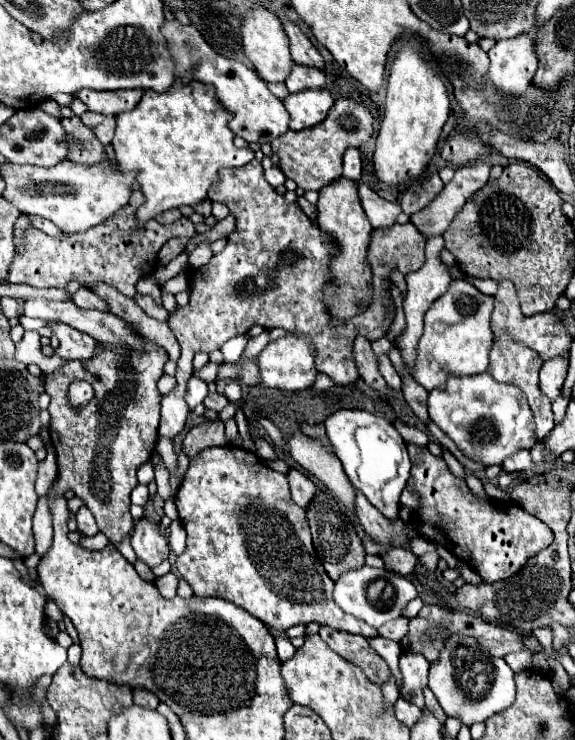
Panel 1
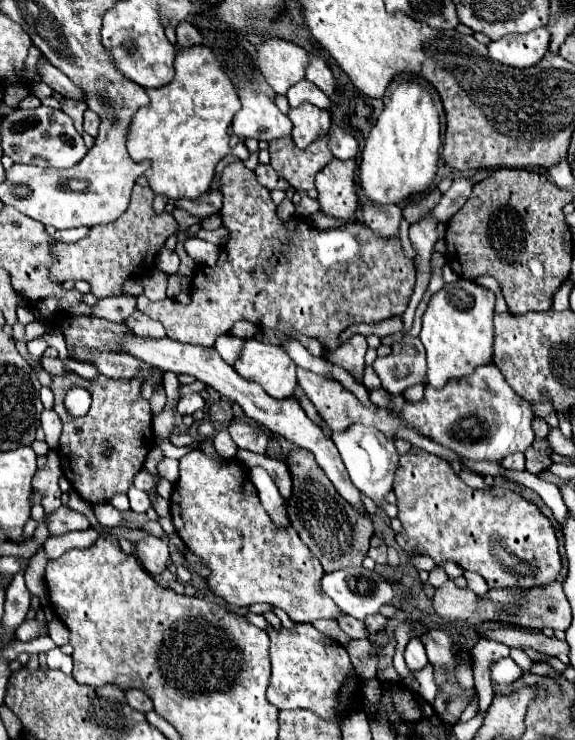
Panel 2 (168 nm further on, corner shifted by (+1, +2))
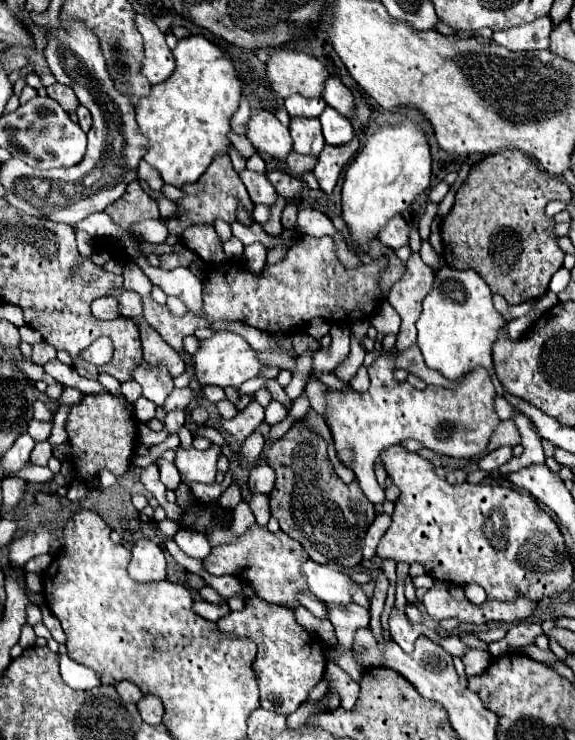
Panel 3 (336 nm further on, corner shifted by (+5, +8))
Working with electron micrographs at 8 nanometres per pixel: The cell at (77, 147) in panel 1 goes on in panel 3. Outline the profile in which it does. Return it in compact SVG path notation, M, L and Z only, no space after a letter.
M63 84L49 86L47 88L47 96L53 98L53 100L57 100L65 112L75 112L77 106L79 106L79 100L77 100L75 92L69 86L63 86Z

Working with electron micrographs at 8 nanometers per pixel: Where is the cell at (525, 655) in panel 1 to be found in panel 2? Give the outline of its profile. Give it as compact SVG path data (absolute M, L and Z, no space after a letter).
M481 638L473 648L471 648L471 656L473 656L473 676L475 676L475 688L479 694L479 710L477 716L487 712L489 704L493 702L493 694L491 694L491 684L489 684L489 666L501 658L509 656L509 648L503 644L497 644L493 640L485 640Z

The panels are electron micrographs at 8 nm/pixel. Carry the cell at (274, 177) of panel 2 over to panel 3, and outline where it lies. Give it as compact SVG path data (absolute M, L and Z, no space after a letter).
M279 170L265 172L265 176L267 176L267 178L269 178L269 182L275 186L277 194L279 194L279 196L283 196L287 202L291 202L291 200L299 198L299 196L301 196L301 190L303 190L303 186L305 186L305 184L303 184L303 180L293 178L293 176L287 176L287 174L279 172Z

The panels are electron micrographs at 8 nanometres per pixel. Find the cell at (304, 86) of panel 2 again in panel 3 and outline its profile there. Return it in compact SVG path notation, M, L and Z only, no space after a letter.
M289 96L285 100L285 108L291 118L319 118L319 114L323 112L325 106L327 104L323 98L307 100L303 96Z

